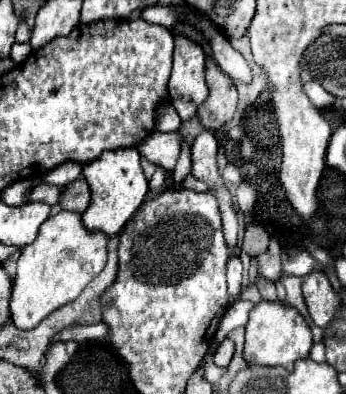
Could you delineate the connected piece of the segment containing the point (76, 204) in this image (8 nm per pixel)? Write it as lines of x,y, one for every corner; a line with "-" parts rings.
78,178
74,182
70,182
68,186
64,186
62,194
60,194
60,206
64,210
74,210
74,212
84,212
90,200
90,192
88,192
88,184
84,178

